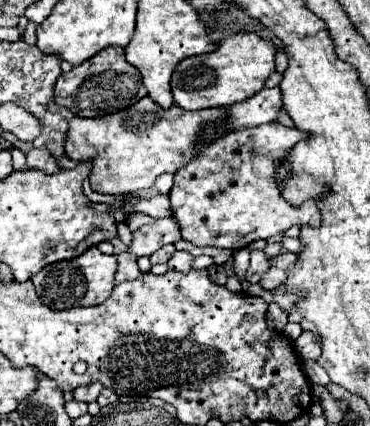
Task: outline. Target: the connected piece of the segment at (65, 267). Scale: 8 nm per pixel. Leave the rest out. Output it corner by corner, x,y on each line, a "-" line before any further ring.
92,246
82,256
44,266
30,280
36,286
38,298
46,306
50,306
52,310
66,310
66,308
74,308
74,306
102,304
112,294
112,288
116,284
114,274
116,274
116,256
102,254
96,246

